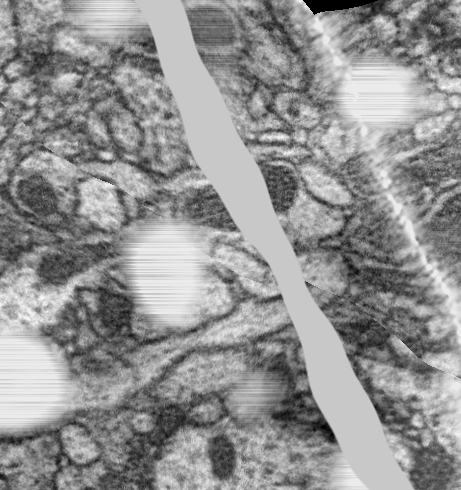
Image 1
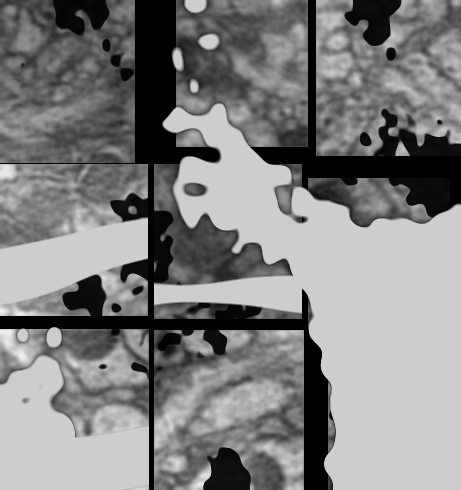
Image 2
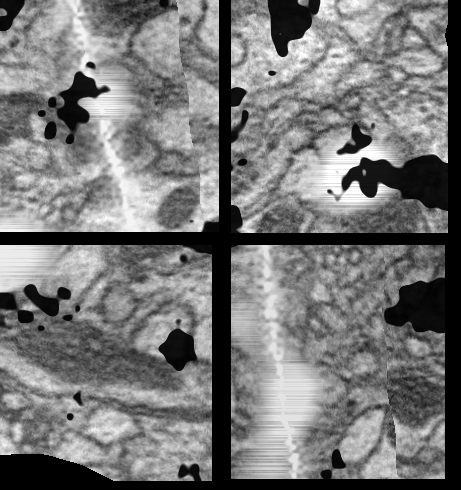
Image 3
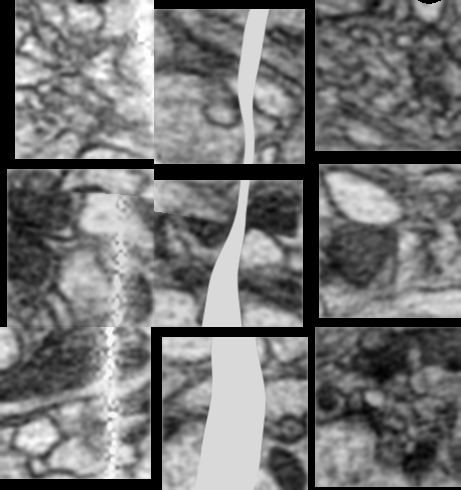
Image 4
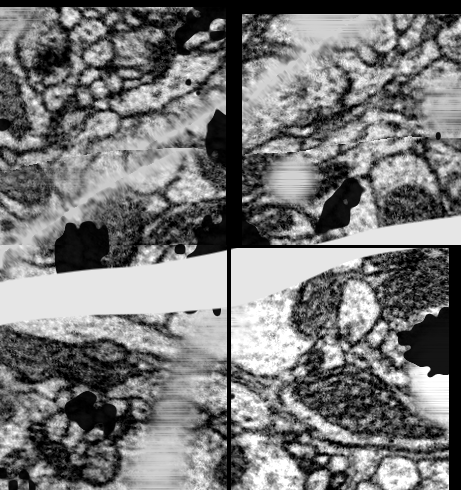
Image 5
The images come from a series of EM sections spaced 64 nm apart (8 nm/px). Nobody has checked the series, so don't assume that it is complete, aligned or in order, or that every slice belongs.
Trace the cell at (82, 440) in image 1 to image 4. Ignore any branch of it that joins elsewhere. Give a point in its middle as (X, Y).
(36, 439)

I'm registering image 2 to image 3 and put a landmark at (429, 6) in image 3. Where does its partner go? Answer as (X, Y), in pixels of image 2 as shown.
(322, 6)

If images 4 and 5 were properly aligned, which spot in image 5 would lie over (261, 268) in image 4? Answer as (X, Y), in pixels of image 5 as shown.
(190, 206)

